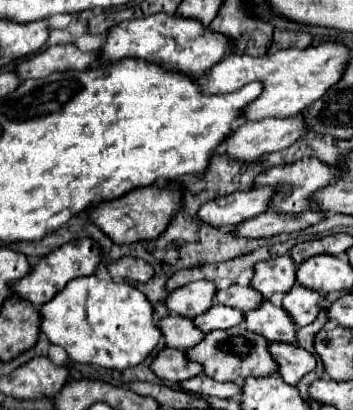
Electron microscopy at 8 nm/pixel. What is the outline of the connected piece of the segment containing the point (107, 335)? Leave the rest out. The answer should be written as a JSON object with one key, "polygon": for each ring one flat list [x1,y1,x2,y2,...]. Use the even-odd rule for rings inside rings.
{"polygon":[[95,275,67,283,51,303,41,305,41,317,43,333,51,343,61,345,75,363,93,363,105,369,137,367,163,337,153,319,151,301,139,289]]}

